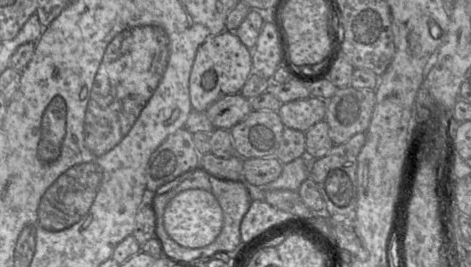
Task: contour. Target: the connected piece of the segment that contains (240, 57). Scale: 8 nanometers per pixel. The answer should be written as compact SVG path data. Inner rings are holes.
M224 30L206 39L197 49L189 79L192 109L205 112L218 99L240 93L253 72L251 50L234 31Z

